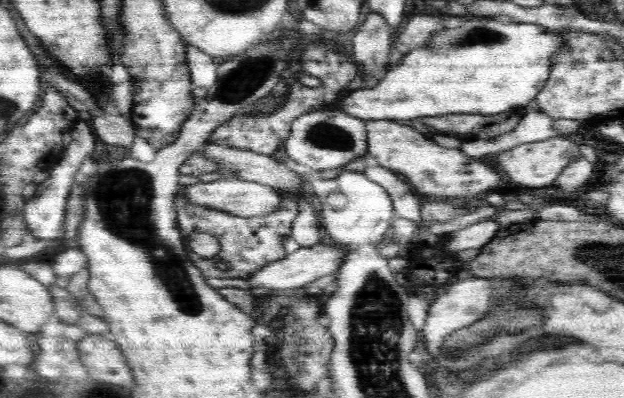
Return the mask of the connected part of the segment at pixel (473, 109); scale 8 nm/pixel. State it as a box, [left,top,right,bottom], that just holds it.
[339,17,558,120]

